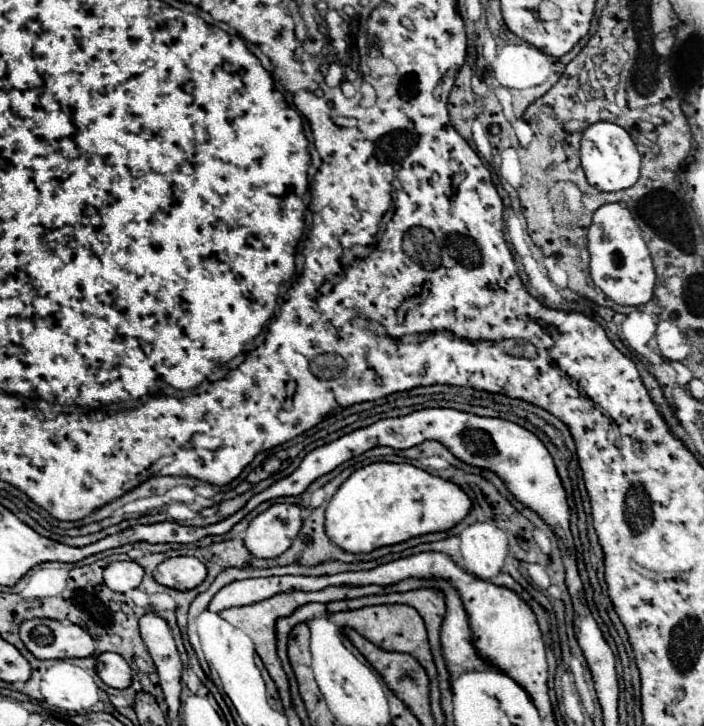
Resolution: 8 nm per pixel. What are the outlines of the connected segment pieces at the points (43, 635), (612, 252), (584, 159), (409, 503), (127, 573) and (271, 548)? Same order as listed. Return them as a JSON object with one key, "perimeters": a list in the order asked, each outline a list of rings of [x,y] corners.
{"perimeters":[[[[34,618],[20,624],[20,640],[40,660],[84,658],[94,654],[92,636],[72,622]]],[[[606,204],[596,210],[588,228],[588,252],[592,280],[610,300],[622,306],[642,306],[652,298],[656,282],[652,258],[626,206]]],[[[594,122],[582,132],[580,162],[590,186],[602,192],[616,192],[630,188],[640,176],[640,154],[630,134],[614,122]]],[[[376,462],[356,472],[338,488],[326,508],[328,538],[350,554],[372,552],[428,532],[444,532],[470,512],[470,498],[452,482],[412,464]]],[[[112,562],[104,570],[104,582],[114,592],[128,592],[140,586],[144,570],[136,562]]],[[[274,504],[250,522],[244,546],[256,558],[276,558],[290,548],[302,528],[302,520],[300,506]]]]}

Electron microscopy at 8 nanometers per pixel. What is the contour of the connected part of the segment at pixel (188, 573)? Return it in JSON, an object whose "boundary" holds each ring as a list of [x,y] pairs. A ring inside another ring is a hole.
{"boundary":[[[194,556],[168,558],[154,570],[154,580],[166,588],[192,590],[206,578],[206,566]]]}

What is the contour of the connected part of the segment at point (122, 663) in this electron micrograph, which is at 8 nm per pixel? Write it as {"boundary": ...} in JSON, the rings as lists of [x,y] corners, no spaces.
{"boundary":[[[100,654],[96,658],[96,672],[100,680],[110,688],[128,688],[132,682],[132,670],[120,654]]]}

